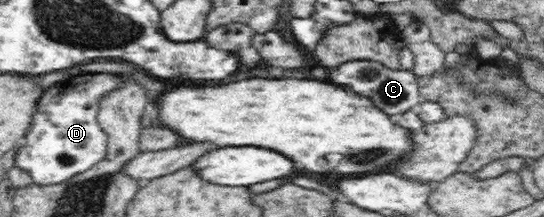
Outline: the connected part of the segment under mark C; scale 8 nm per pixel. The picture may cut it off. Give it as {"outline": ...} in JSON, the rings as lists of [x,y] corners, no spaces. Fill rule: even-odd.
{"outline":[[[377,60],[343,62],[337,69],[329,71],[329,79],[331,79],[331,83],[351,87],[359,95],[373,99],[373,103],[377,103],[377,107],[381,107],[381,111],[385,111],[387,115],[391,116],[411,111],[413,107],[422,102],[418,79],[411,70],[388,68]]]}

